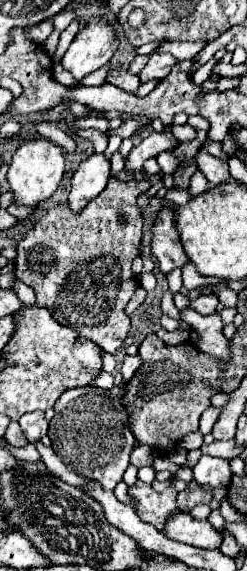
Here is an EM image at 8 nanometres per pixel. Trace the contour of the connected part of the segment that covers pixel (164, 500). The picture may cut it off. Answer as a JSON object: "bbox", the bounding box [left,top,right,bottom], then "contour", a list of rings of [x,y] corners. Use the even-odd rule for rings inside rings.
{"bbox":[130,482,178,530],"contour":[[[138,482],[134,488],[130,488],[130,496],[136,498],[138,502],[138,516],[156,526],[158,530],[164,528],[164,522],[166,522],[166,516],[178,512],[176,508],[176,490],[174,488],[168,488],[164,492],[154,492],[148,484],[144,482]]]}

